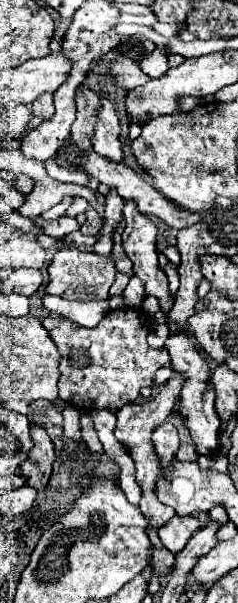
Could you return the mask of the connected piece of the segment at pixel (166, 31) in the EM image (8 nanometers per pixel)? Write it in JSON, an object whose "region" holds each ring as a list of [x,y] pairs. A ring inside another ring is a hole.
{"region":[[[158,22],[153,26],[154,30],[165,37],[175,36],[185,28],[184,23],[163,23]]]}

